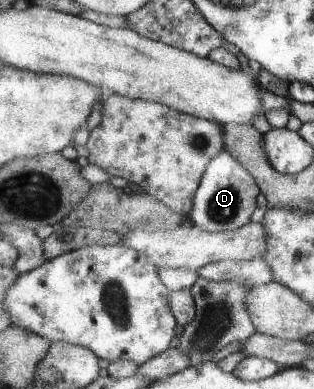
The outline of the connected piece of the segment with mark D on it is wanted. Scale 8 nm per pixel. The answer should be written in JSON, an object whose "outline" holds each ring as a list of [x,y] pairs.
{"outline":[[[228,148],[222,149],[202,177],[196,191],[195,205],[189,214],[194,225],[208,232],[233,231],[242,228],[252,220],[256,210],[256,198],[261,190],[256,179],[244,168],[244,165],[233,156]]]}

